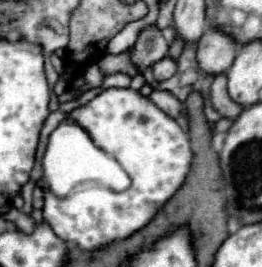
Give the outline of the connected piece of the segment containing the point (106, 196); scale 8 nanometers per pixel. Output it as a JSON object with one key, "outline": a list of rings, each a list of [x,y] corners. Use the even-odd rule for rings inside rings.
{"outline":[[[106,88],[84,106],[74,108],[66,118],[78,122],[78,126],[90,134],[92,142],[100,150],[106,150],[122,164],[132,180],[132,186],[124,192],[114,192],[110,188],[88,188],[76,190],[66,198],[58,198],[42,186],[42,214],[52,230],[68,244],[76,244],[82,250],[96,250],[108,242],[128,238],[136,230],[144,228],[174,196],[190,170],[190,140],[174,118],[158,110],[158,106],[154,106],[154,102],[150,102],[150,98],[140,90],[132,88]]]}

